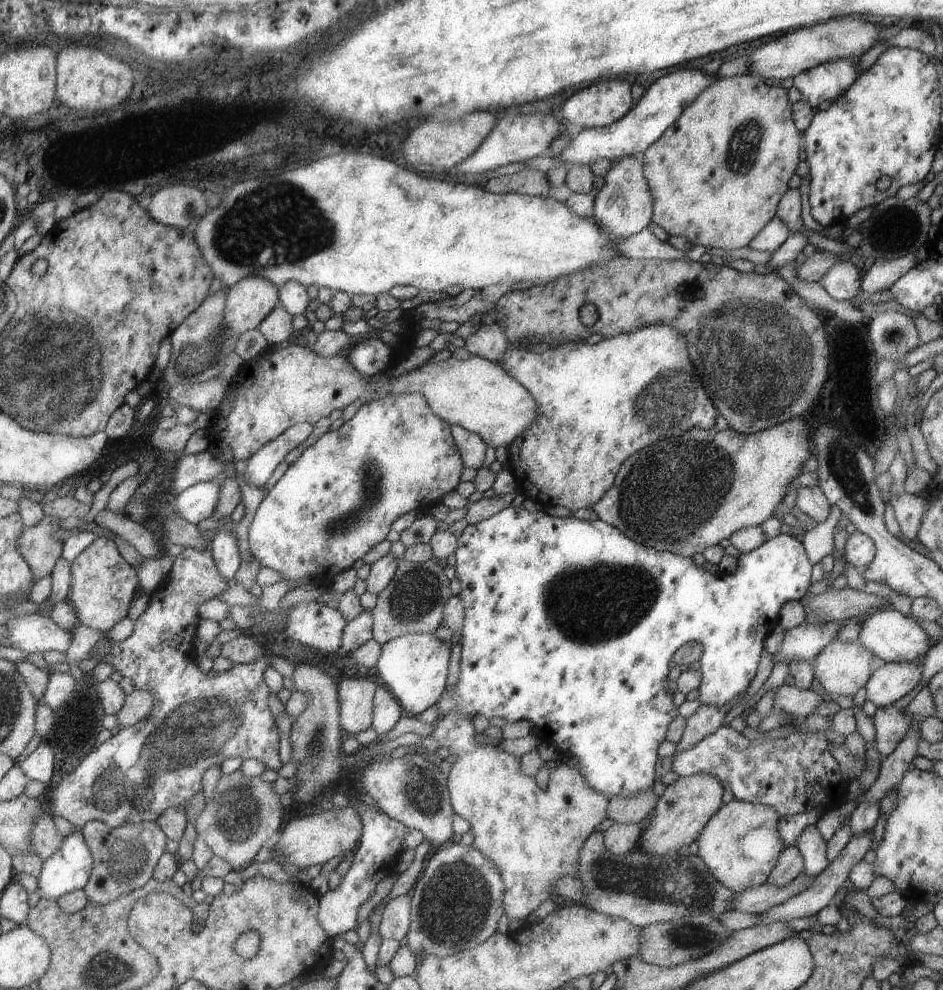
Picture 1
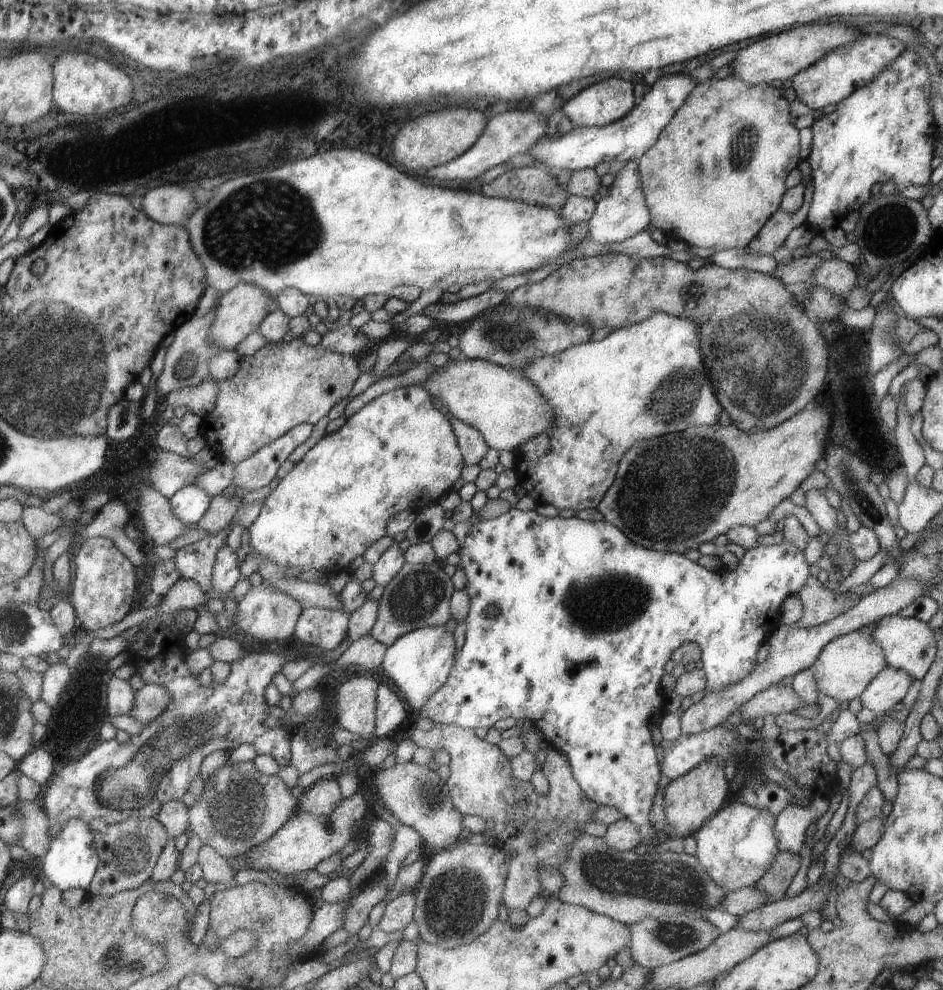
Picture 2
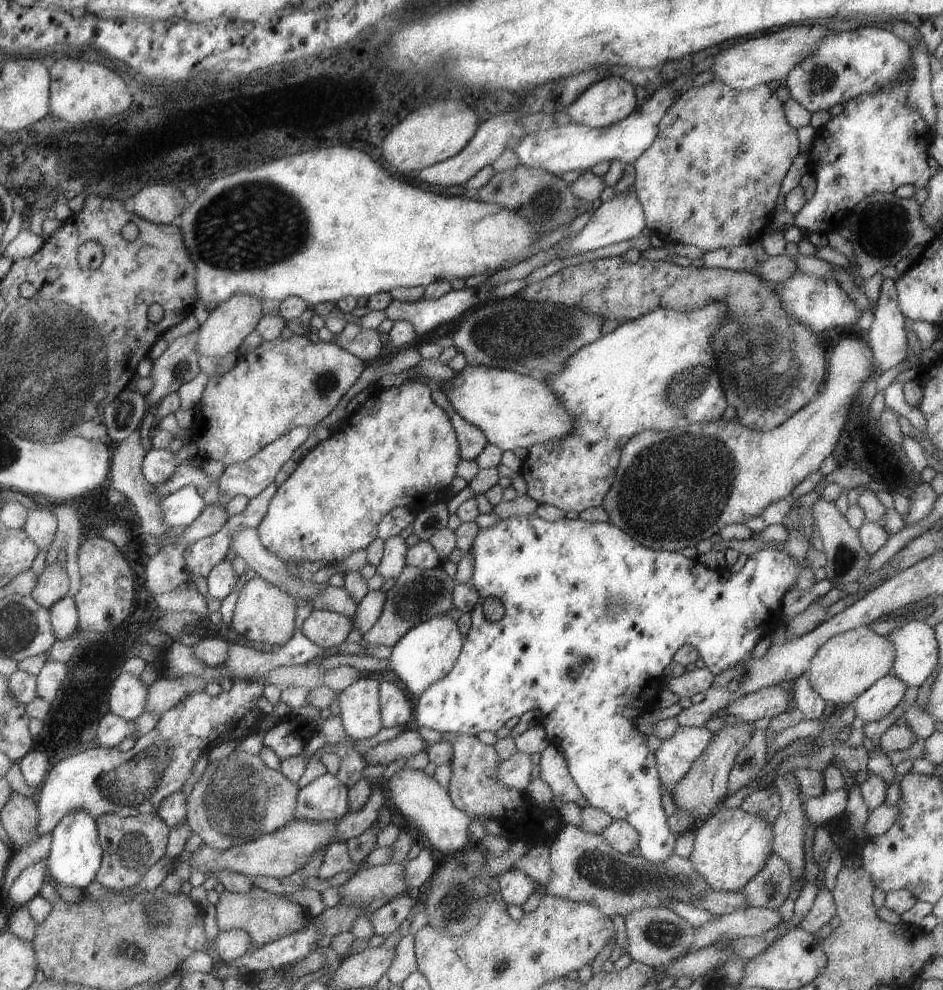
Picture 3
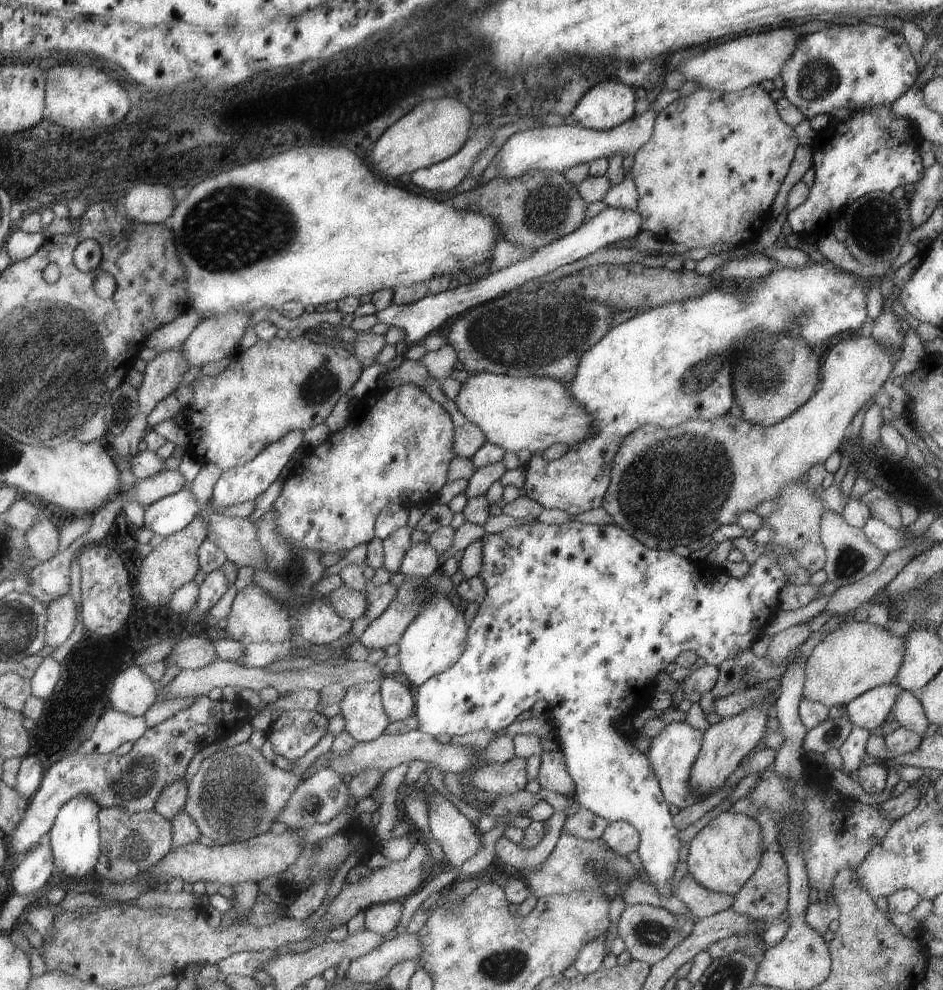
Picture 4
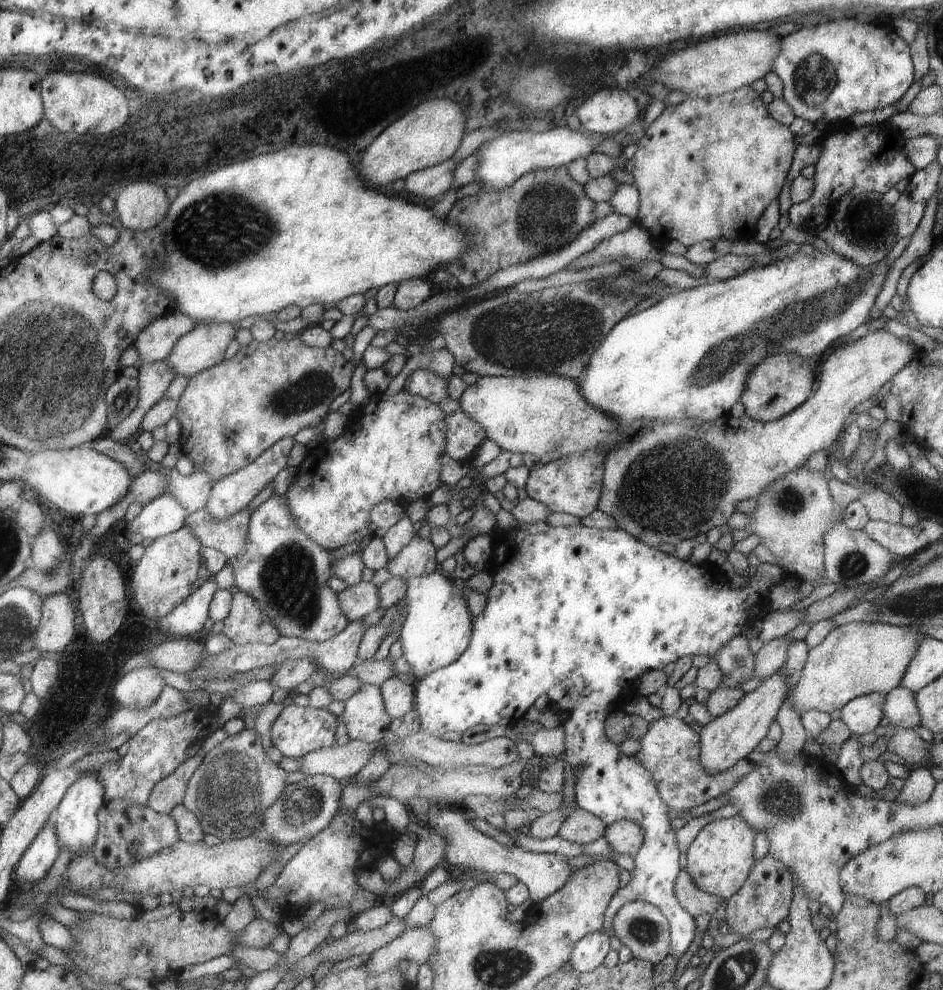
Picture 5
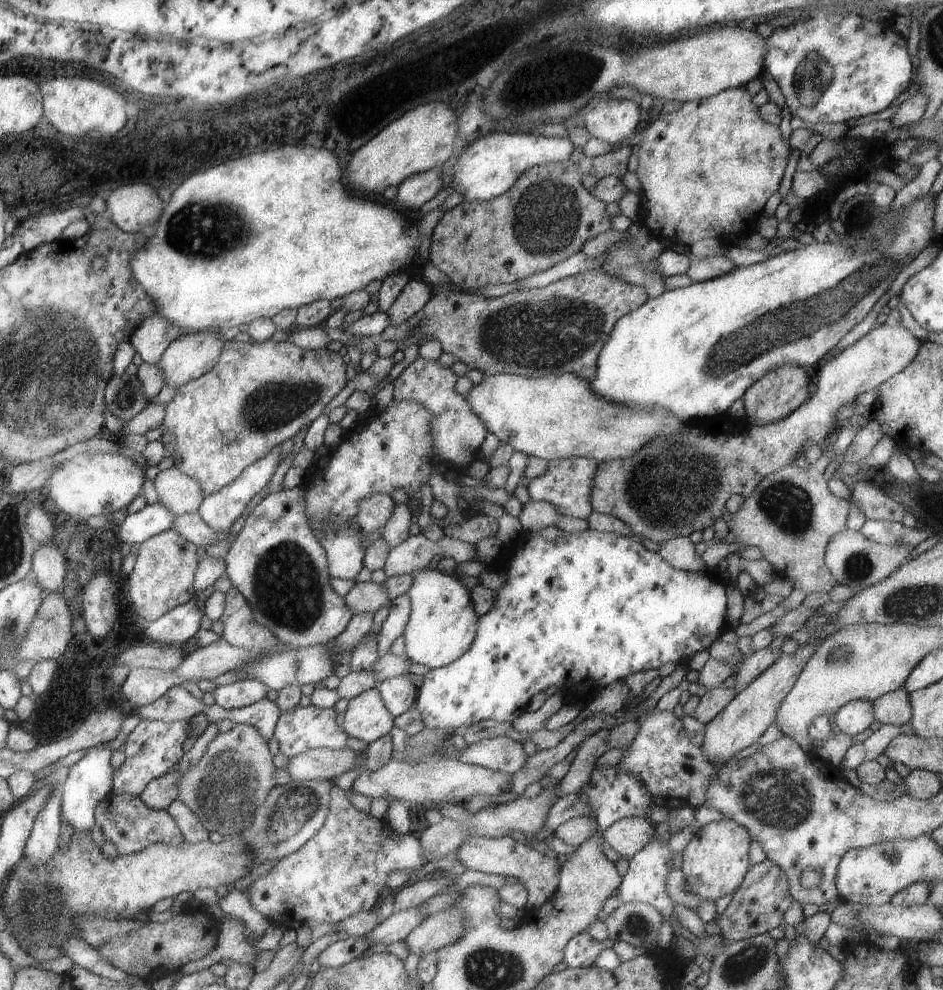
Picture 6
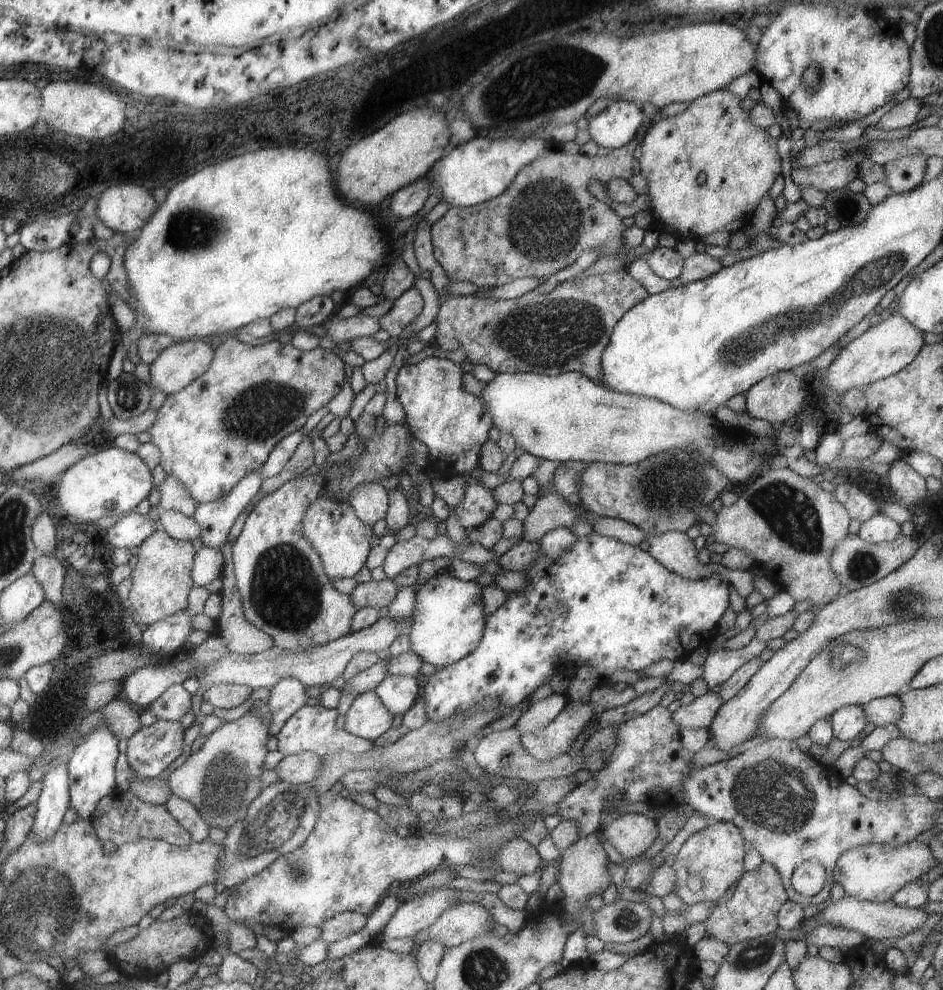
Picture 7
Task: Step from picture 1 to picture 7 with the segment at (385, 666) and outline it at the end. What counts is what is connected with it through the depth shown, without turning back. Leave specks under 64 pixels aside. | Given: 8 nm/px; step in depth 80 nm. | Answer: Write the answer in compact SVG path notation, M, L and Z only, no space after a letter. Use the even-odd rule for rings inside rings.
M448 571L437 572L414 589L414 609L407 630L409 651L418 656L422 662L441 668L468 655L478 645L485 622L482 601L479 599L480 588L473 581L461 581Z

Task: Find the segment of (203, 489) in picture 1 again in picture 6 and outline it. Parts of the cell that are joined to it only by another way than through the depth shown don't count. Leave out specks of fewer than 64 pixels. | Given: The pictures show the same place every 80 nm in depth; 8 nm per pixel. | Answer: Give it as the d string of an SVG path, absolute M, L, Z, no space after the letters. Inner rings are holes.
M159 500L147 502L138 512L121 517L122 523L114 527L114 533L121 542L139 544L153 535L171 529L176 516Z

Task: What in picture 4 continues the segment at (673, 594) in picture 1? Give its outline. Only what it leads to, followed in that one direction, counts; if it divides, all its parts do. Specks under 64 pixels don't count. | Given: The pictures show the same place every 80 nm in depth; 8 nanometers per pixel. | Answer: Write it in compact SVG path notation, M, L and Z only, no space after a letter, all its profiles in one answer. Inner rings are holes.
M568 518L566 522L559 525L547 525L533 520L527 524L509 526L495 534L485 533L480 538L481 566L478 577L485 587L486 597L478 604L478 613L475 614L471 624L468 626L467 638L464 649L459 658L443 672L428 678L417 687L414 715L417 718L416 729L435 737L438 734L466 735L473 731L486 731L496 733L498 730L507 728L515 717L525 710L530 710L531 705L537 700L547 702L545 718L551 726L551 732L557 737L559 750L563 753L567 772L575 785L575 802L584 806L587 810L597 816L604 818L607 822L628 822L639 835L637 847L638 857L642 867L646 871L647 884L652 885L661 896L673 895L673 887L670 886L670 878L677 860L677 852L680 842L679 828L674 825L673 816L669 813L668 804L662 795L655 771L645 753L635 749L631 742L632 736L619 729L618 724L625 718L634 716L640 709L647 707L643 702L623 702L619 706L619 700L625 697L639 698L643 694L631 694L633 690L639 690L643 684L647 684L654 675L664 670L669 662L681 651L694 650L698 657L703 658L707 665L717 667L729 657L749 649L751 644L763 635L764 628L777 610L779 591L789 582L784 570L780 567L778 560L773 555L763 553L753 564L749 565L747 573L740 578L731 577L722 569L713 568L709 572L703 571L696 562L689 557L681 557L670 550L650 549L637 542L623 529L613 522L608 525L590 525L580 523L575 518Z

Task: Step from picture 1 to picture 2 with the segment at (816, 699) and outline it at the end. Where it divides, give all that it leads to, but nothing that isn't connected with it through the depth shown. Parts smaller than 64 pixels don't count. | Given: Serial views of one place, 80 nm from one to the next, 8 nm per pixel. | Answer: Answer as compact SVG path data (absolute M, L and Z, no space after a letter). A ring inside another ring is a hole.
M777 683L759 691L754 697L745 701L737 710L745 722L751 723L755 718L764 714L778 715L780 712L790 712L804 706L804 702L793 690L792 685L784 686Z

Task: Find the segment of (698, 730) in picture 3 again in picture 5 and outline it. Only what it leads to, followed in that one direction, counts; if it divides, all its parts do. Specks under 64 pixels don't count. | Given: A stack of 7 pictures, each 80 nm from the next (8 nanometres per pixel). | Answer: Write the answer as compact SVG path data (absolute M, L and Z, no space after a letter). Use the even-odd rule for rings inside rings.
M671 715L651 721L648 730L638 741L641 748L633 756L651 773L662 801L668 808L674 808L679 813L731 790L743 776L755 770L757 764L759 766L766 757L764 752L752 750L747 756L737 760L731 768L719 774L707 774L698 760L700 736L682 719Z

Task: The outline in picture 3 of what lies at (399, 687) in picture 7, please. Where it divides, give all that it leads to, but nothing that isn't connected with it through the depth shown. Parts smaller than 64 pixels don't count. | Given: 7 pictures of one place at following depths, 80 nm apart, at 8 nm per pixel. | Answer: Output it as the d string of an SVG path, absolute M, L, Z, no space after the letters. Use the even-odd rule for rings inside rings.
M383 681L378 684L378 703L383 727L393 728L399 724L405 725L411 718L413 709L411 698L407 698L407 694L391 682Z

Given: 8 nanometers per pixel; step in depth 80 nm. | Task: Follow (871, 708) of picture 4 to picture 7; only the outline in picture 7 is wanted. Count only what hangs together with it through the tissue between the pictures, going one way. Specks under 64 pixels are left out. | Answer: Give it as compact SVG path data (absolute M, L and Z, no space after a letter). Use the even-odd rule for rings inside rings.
M859 705L838 708L830 716L829 724L832 726L833 736L842 741L849 741L857 736L868 722L864 710Z

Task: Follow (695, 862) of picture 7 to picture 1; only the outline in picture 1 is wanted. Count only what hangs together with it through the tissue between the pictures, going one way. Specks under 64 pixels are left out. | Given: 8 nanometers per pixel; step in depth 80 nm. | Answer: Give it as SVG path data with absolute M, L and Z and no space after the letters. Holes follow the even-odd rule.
M736 799L723 804L700 831L697 855L709 873L735 894L763 885L785 848L777 833L778 818L775 810L766 805Z

